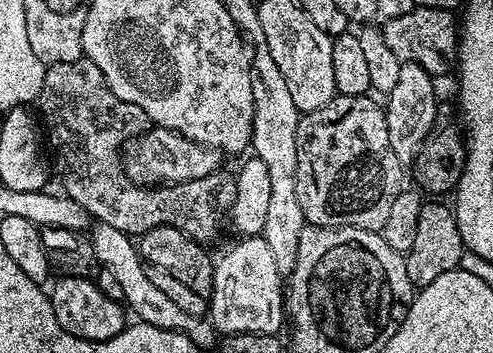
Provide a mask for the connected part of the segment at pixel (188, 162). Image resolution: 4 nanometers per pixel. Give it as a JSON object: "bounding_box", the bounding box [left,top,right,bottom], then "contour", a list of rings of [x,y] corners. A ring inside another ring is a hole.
{"bounding_box":[122,125,220,185],"contour":[[[152,125],[135,138],[129,138],[122,148],[122,169],[129,179],[141,185],[185,183],[208,179],[220,167],[220,158],[213,150],[201,146],[184,135]]]}

